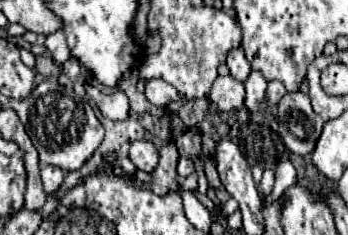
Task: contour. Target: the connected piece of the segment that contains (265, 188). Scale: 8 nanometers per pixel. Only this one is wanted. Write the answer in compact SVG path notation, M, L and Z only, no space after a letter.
M272 169L264 170L261 182L258 186L258 191L261 199L264 199L267 195L271 193L274 182L275 182L274 171Z

